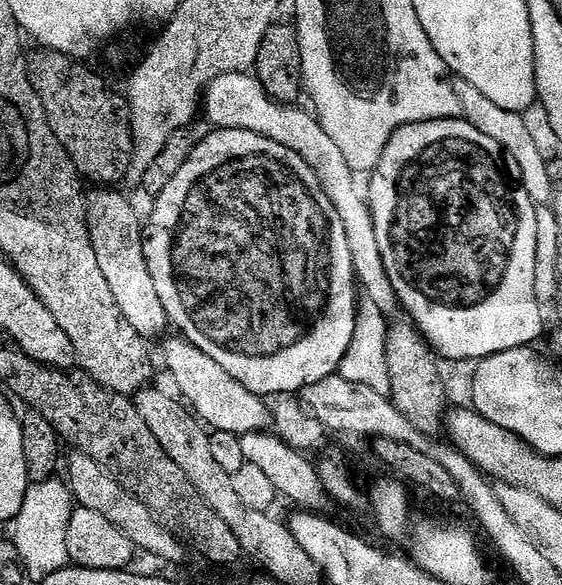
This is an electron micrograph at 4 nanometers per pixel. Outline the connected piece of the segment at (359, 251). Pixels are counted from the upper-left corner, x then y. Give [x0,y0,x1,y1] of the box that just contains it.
[201,72,397,312]

